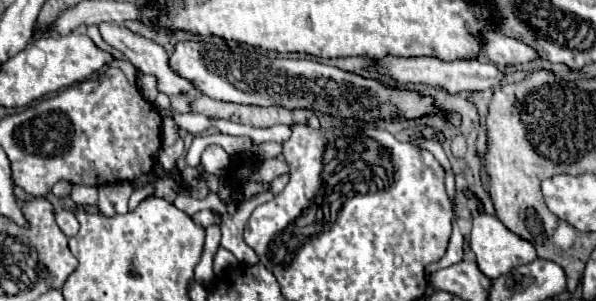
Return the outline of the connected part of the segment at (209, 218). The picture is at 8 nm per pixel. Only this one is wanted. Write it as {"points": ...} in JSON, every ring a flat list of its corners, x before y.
{"points":[[201,210,199,212,196,212,192,216,192,219,195,223,199,224,204,228,211,224,221,224,221,219,219,218,219,216,217,216,210,210]]}

